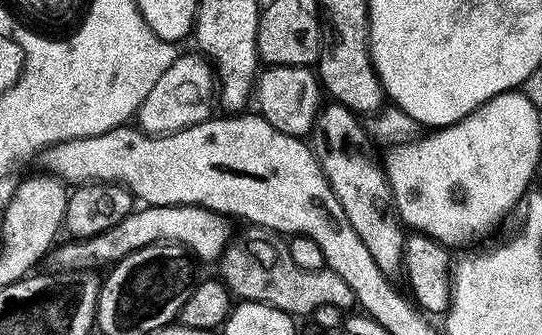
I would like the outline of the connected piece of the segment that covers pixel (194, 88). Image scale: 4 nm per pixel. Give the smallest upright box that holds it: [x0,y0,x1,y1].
[137,54,215,136]

